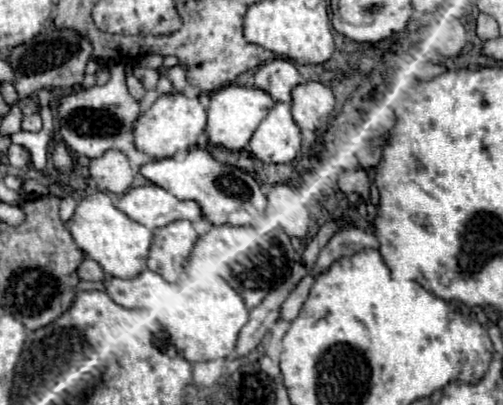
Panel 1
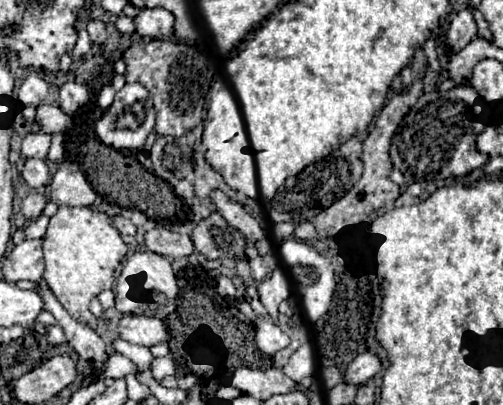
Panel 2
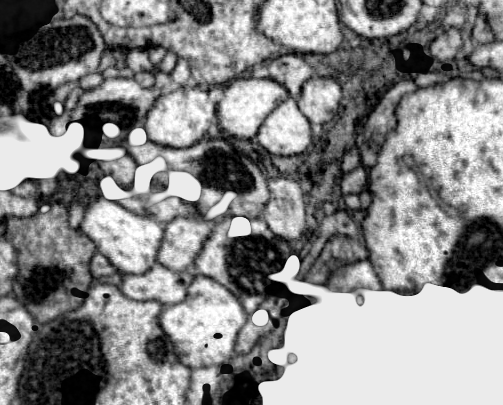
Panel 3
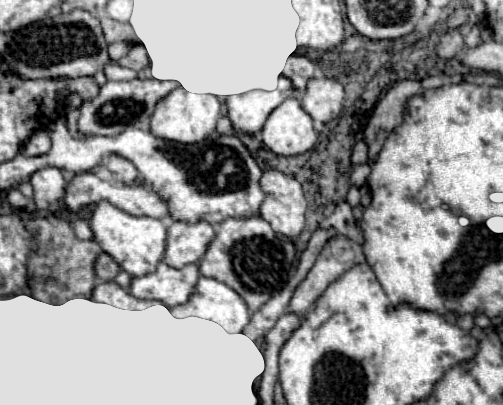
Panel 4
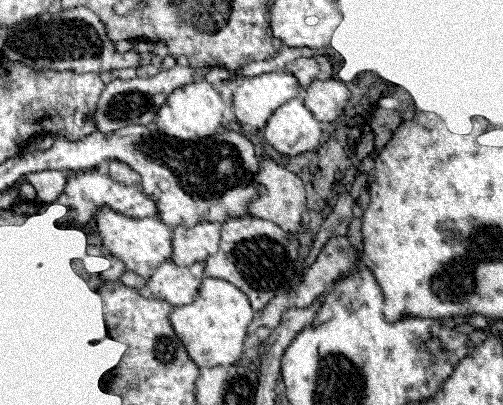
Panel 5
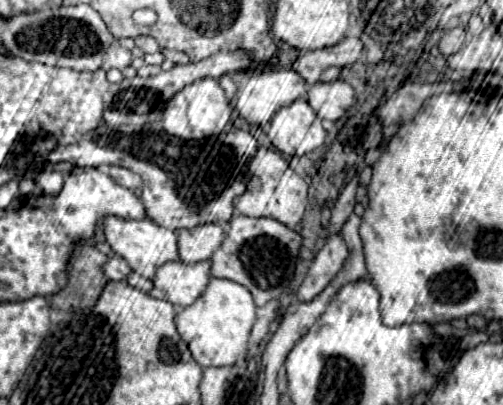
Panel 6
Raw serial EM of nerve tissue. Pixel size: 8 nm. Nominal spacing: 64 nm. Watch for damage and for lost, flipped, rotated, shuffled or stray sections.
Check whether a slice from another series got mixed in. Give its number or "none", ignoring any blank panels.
2

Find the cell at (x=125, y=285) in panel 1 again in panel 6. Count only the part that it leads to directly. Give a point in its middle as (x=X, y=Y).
(x=176, y=282)

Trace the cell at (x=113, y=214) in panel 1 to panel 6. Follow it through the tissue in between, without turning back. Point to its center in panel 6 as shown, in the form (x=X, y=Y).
(x=145, y=246)

